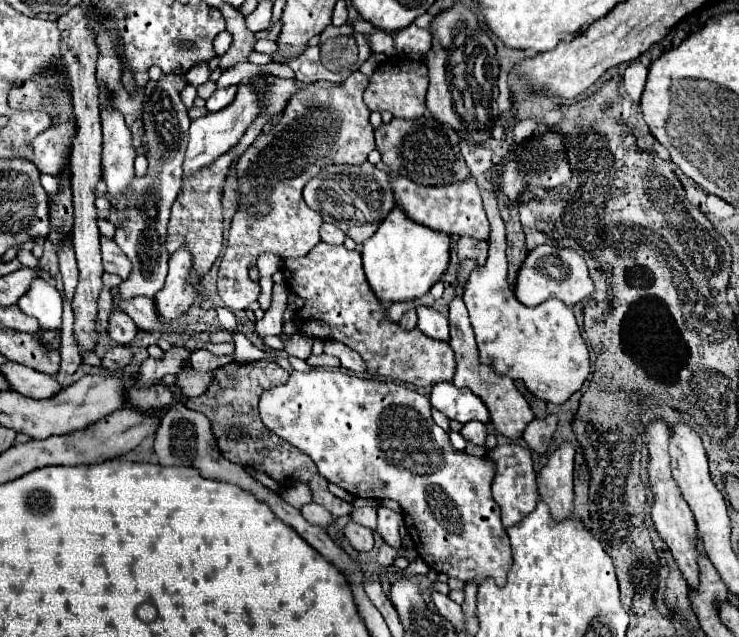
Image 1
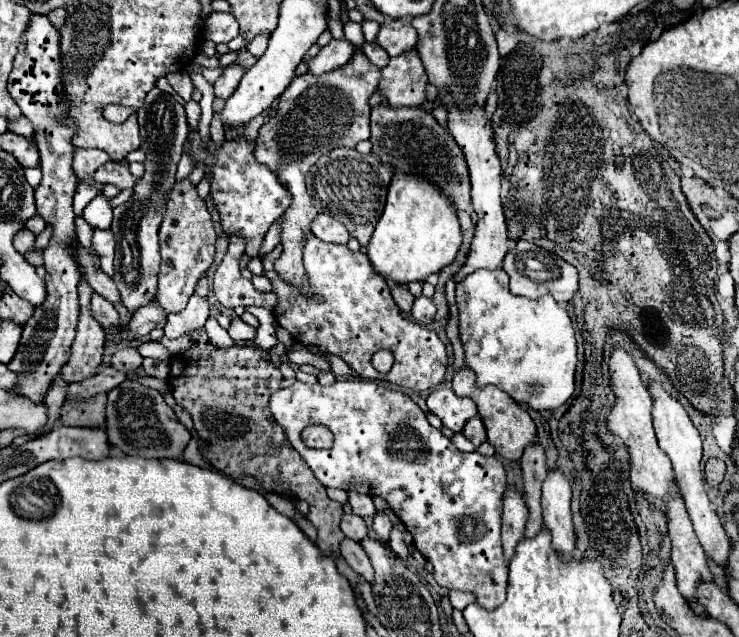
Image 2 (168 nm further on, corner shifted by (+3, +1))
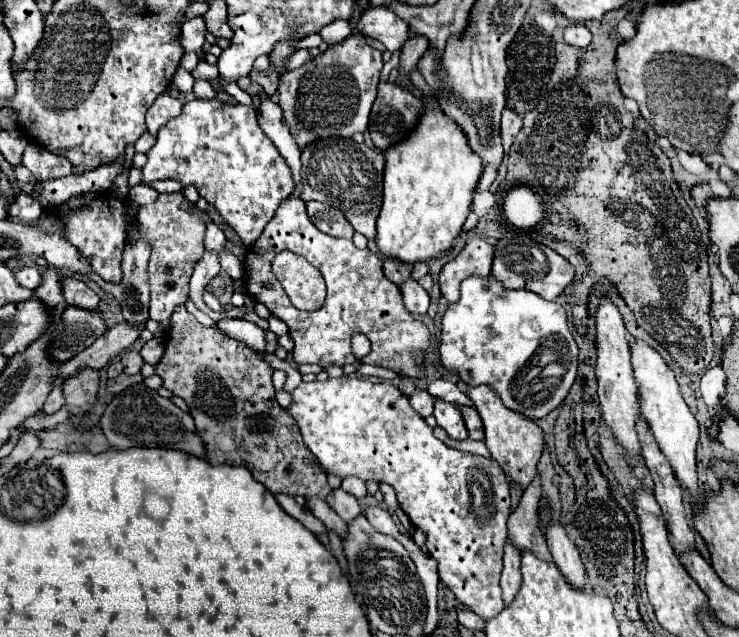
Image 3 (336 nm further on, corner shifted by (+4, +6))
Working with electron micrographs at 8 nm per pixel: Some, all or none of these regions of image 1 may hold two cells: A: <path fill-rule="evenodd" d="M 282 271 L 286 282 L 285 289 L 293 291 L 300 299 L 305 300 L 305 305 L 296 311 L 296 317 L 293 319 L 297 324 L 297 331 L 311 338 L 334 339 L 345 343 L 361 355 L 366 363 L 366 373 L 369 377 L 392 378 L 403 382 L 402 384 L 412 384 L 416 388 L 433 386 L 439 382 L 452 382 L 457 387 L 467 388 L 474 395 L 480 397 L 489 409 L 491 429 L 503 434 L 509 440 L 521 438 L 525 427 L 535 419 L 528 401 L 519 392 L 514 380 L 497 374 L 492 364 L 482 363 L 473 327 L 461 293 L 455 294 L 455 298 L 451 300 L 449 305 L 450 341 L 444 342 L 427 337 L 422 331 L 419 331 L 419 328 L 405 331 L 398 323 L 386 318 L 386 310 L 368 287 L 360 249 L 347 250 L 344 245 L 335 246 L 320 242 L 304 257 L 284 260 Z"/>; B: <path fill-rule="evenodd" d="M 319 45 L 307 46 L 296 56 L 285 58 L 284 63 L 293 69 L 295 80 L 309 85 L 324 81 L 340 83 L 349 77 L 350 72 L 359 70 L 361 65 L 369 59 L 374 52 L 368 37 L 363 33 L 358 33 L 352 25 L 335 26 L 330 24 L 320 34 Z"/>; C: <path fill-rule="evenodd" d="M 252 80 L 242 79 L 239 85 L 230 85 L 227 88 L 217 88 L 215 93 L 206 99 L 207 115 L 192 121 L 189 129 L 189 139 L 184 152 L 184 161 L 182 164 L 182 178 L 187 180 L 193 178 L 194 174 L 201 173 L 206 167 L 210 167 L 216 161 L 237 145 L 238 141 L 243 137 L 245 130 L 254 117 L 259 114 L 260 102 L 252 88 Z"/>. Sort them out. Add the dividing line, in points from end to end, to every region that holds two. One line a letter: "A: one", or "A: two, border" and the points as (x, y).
A: two, border (449, 342), (448, 344), (454, 353), (456, 361), (452, 382)
B: one
C: two, border (238, 86), (236, 95), (228, 106), (224, 106), (214, 113), (208, 113)

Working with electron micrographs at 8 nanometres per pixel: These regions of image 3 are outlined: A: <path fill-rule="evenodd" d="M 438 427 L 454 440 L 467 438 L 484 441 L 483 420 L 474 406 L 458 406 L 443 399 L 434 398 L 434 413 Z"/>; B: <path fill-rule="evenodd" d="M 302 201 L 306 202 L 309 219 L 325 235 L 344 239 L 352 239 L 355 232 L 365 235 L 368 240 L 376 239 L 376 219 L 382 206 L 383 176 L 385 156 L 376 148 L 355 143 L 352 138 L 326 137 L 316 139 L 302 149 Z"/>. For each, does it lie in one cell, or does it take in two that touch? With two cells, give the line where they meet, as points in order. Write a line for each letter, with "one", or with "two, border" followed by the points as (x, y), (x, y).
A: two, border (460, 406), (462, 420), (468, 437)
B: two, border (306, 202), (314, 199), (336, 207), (356, 231)

